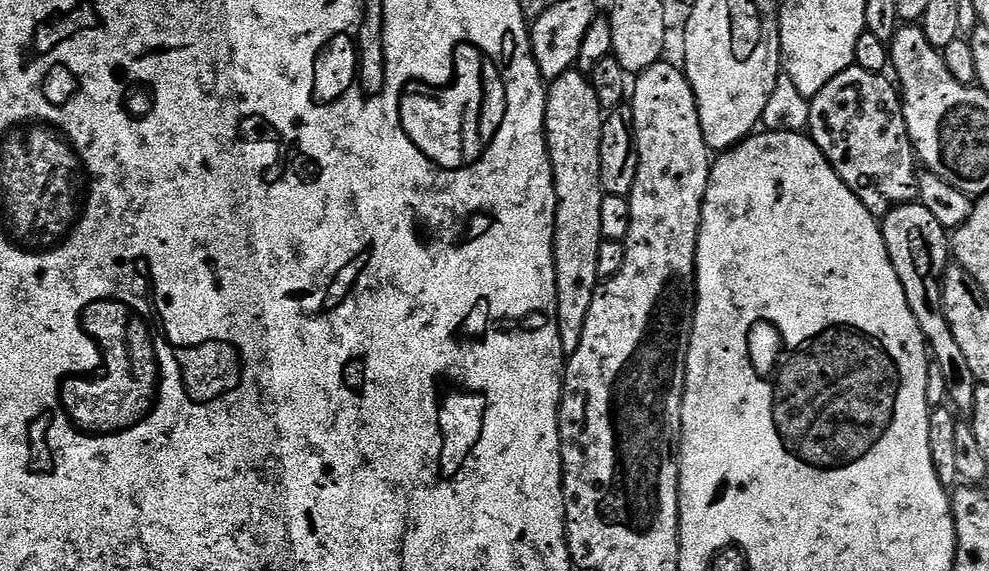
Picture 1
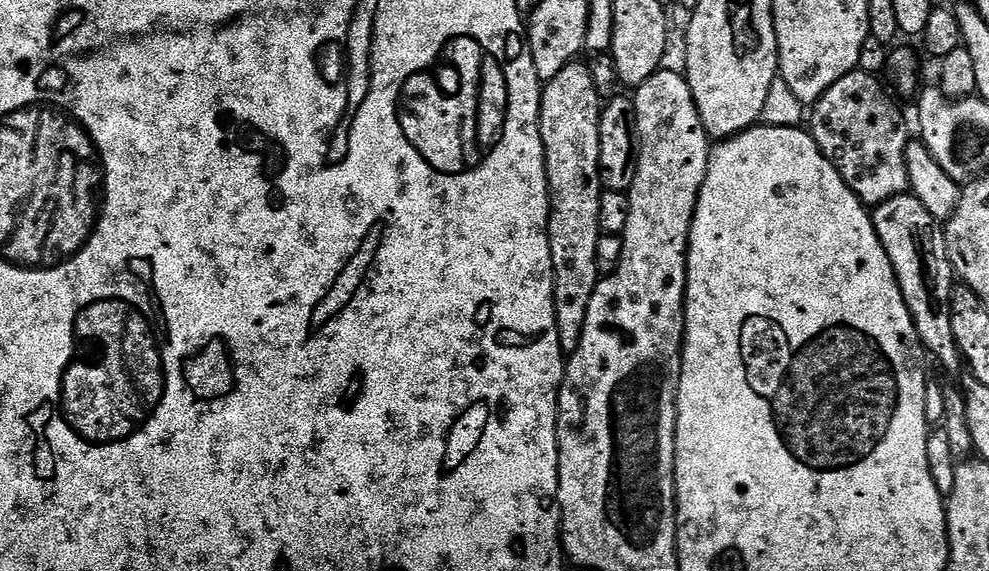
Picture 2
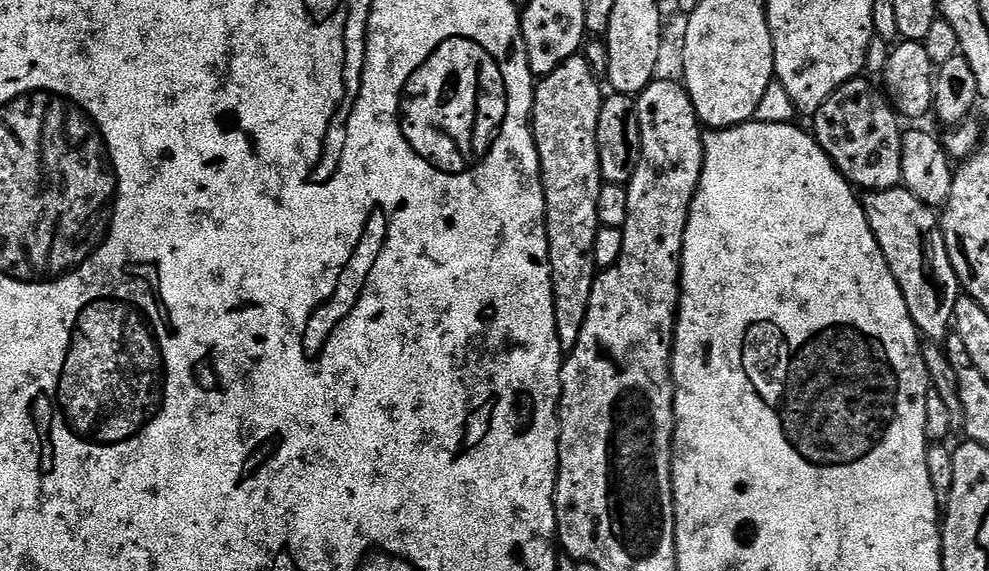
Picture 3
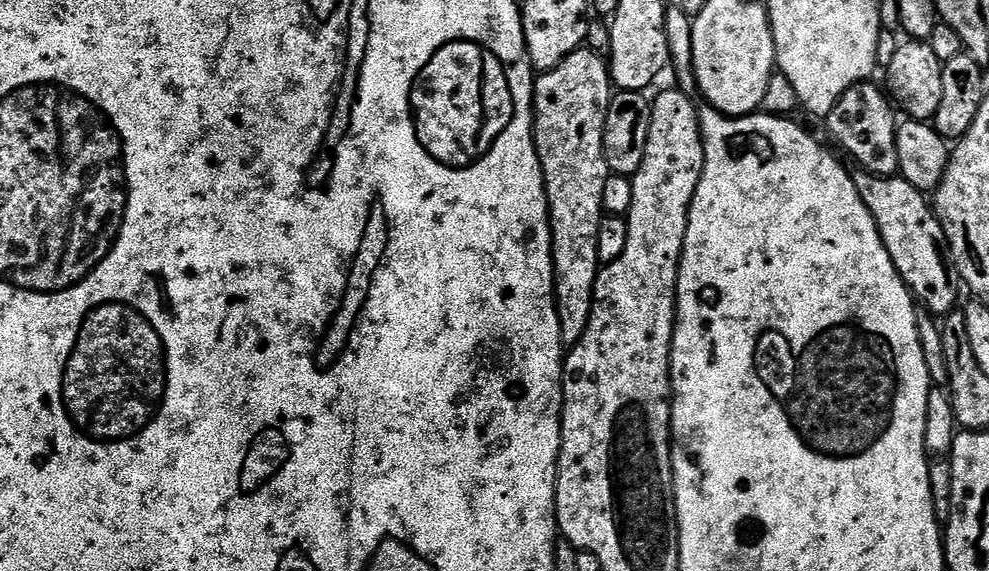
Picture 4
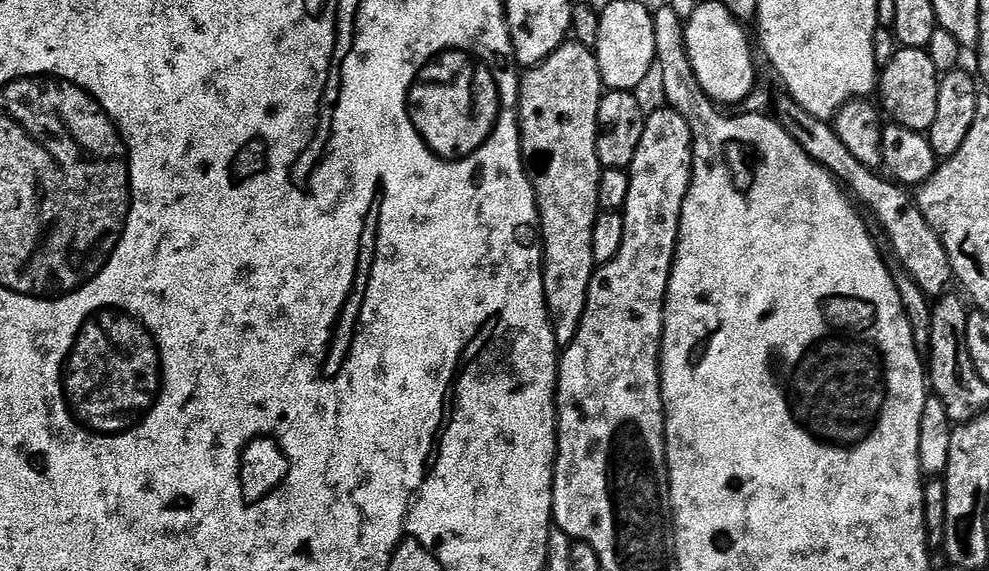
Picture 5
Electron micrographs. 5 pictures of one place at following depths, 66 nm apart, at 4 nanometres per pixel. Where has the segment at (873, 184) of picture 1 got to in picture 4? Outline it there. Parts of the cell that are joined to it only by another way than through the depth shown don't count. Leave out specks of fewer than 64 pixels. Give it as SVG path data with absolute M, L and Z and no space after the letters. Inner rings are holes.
M872 82L858 83L846 90L842 98L838 98L836 105L822 120L829 138L857 164L855 167L859 171L869 176L895 176L898 172L898 156L895 152L897 113L889 97L884 92L883 94L872 85Z

